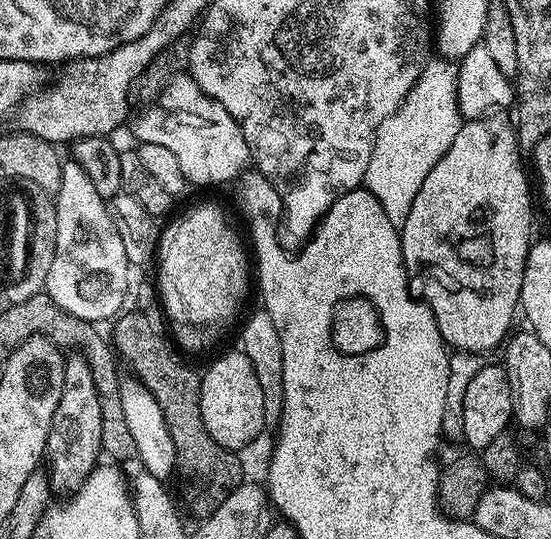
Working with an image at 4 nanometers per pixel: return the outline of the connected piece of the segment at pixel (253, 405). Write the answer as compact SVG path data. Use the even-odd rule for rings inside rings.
M232 348L229 354L214 359L208 371L203 371L200 379L200 411L206 432L210 432L210 436L214 436L214 440L218 440L218 444L227 450L240 452L260 433L265 433L262 387L258 385L258 375L250 360L246 360L239 349Z

